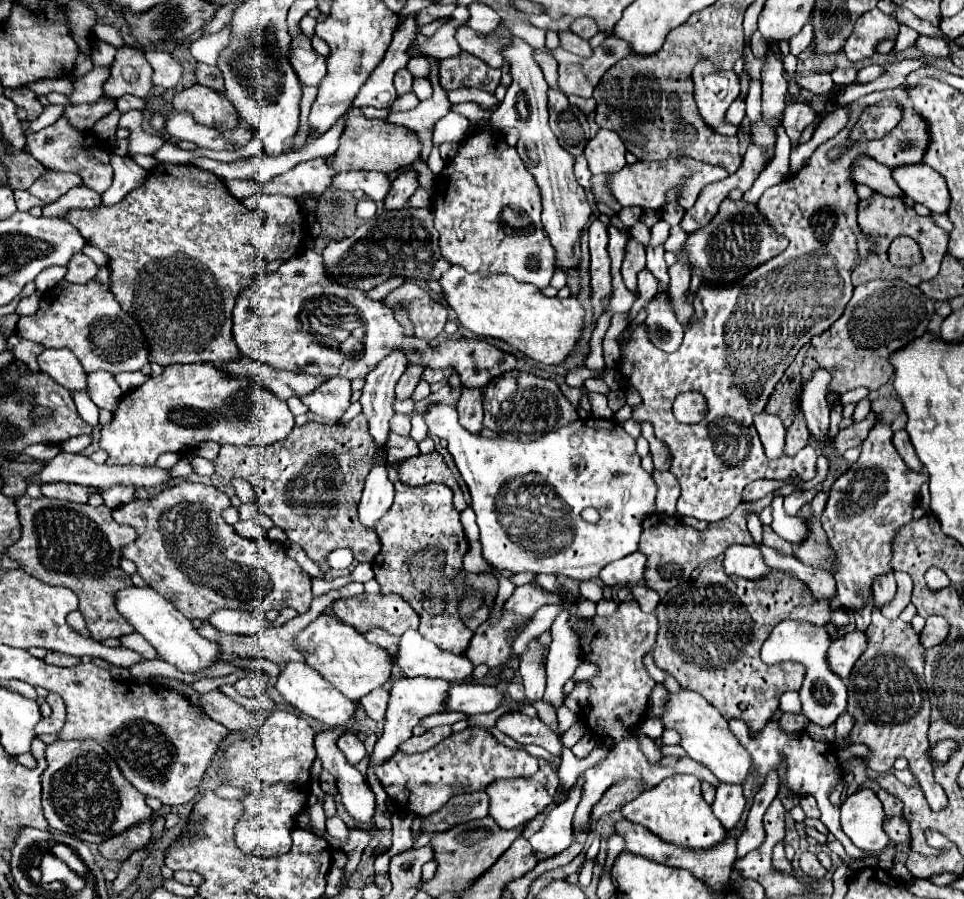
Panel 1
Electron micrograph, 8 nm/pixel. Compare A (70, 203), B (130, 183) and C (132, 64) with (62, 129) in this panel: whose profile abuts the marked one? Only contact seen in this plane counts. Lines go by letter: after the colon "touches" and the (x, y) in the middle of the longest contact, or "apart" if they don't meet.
A: touches (91, 188)
B: touches (111, 171)
C: apart

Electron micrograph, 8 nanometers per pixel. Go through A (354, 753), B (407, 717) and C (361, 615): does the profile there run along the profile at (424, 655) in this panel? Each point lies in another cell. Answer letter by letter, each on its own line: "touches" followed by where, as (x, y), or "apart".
A: apart
B: touches (429, 677)
C: touches (407, 631)

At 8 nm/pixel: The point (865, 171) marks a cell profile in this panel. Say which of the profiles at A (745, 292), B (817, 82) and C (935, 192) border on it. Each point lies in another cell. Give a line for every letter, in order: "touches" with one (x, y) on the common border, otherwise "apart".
A: touches (867, 155)
B: apart
C: touches (896, 182)

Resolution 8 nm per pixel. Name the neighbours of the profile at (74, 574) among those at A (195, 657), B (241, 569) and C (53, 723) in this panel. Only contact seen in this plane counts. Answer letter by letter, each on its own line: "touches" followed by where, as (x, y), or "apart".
A: touches (118, 610)
B: touches (132, 528)
C: apart

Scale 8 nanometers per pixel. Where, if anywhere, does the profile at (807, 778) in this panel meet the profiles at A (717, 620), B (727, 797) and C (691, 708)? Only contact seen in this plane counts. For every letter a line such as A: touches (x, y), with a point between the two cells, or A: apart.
A: touches (747, 726)
B: apart
C: touches (741, 745)

